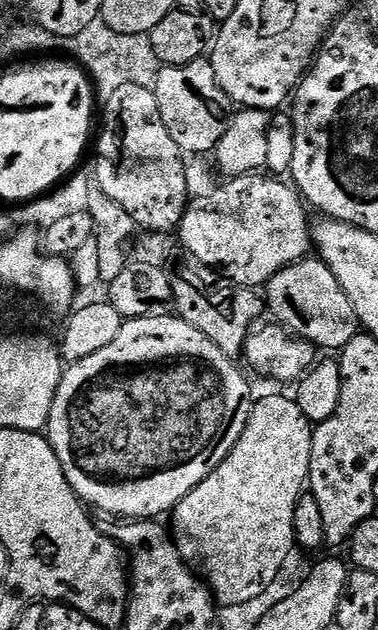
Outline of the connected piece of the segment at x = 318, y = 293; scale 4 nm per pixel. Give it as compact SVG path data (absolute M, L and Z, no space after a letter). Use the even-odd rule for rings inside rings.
M308 256L302 262L294 262L291 266L287 266L281 272L274 274L265 287L265 306L269 314L275 317L272 319L278 325L295 337L310 342L320 351L342 351L343 346L349 344L349 340L353 340L361 330L359 317L355 315L355 309L349 296L345 296L341 284L337 284L337 276L333 276L333 272L328 266L315 256Z

